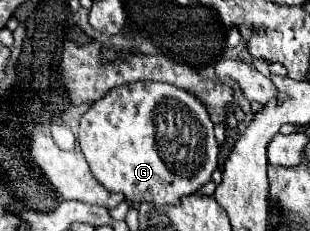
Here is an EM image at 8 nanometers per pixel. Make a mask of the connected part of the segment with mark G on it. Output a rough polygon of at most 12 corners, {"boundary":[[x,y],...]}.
{"boundary":[[171,83],[95,101],[79,145],[95,179],[137,203],[211,181],[205,105]]}

